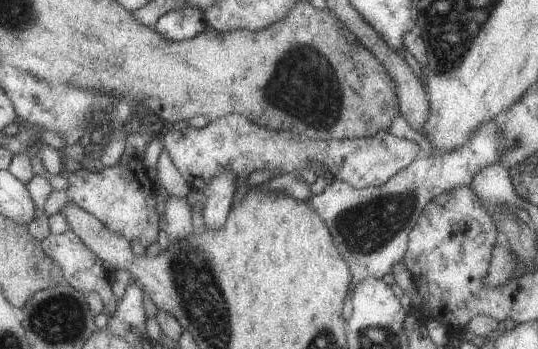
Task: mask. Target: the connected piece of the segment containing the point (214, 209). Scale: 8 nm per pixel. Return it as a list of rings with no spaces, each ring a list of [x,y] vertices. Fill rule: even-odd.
[[[223,169],[200,188],[206,196],[206,204],[202,212],[203,224],[206,229],[223,227],[232,208],[232,194],[234,194],[236,176]]]

